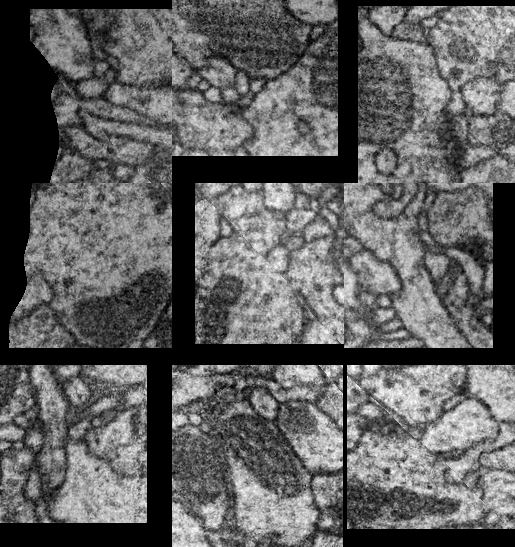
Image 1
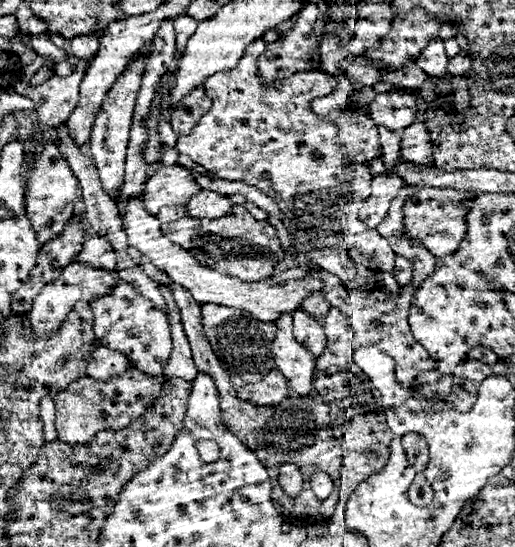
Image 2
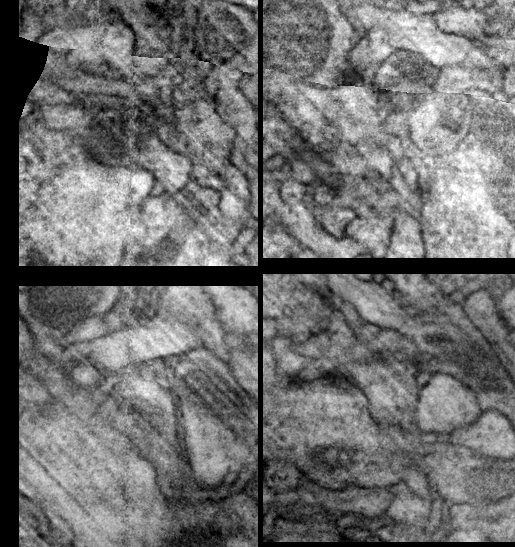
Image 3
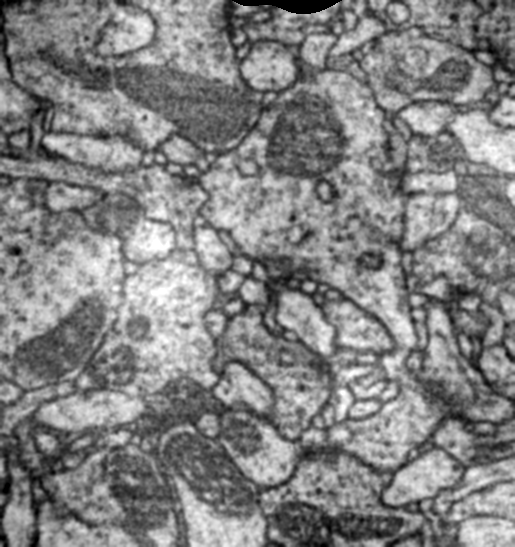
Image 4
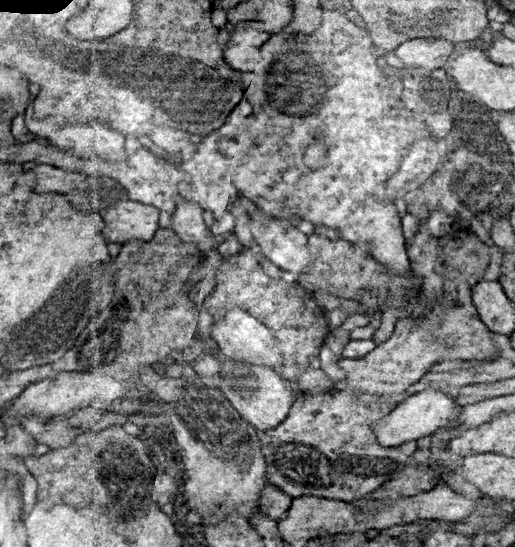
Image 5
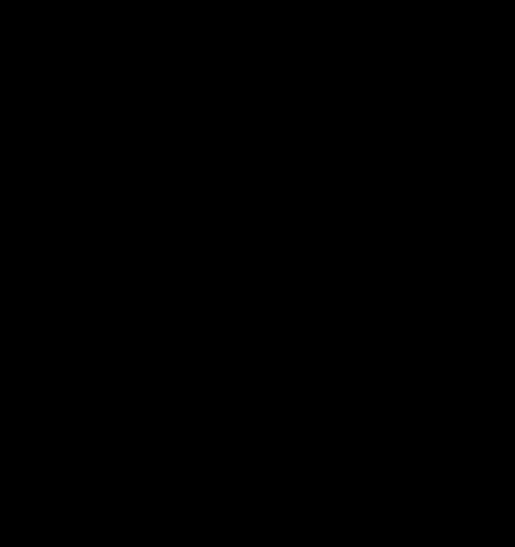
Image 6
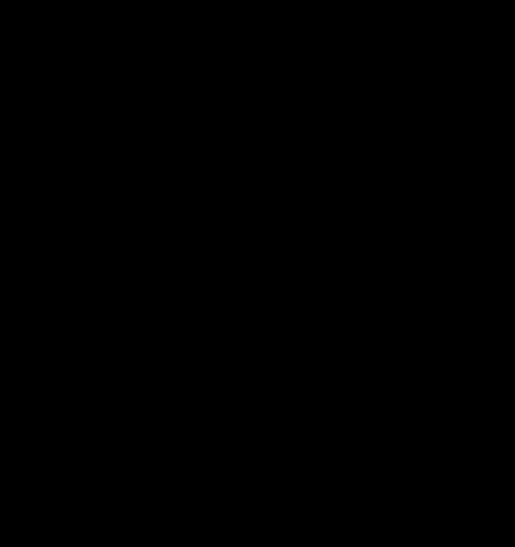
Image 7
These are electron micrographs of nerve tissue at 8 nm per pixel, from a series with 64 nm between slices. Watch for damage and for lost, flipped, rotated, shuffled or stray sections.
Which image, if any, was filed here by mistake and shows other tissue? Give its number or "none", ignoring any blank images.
2

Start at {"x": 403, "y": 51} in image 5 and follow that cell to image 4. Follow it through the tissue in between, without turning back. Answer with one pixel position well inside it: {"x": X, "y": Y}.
{"x": 427, "y": 119}

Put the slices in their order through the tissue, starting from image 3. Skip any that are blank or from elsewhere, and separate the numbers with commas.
3, 1, 4, 5

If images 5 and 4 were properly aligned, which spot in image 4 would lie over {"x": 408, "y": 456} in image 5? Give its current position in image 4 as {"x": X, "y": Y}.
{"x": 411, "y": 517}

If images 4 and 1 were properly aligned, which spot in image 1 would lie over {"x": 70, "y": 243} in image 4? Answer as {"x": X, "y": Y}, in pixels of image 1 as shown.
{"x": 141, "y": 205}

